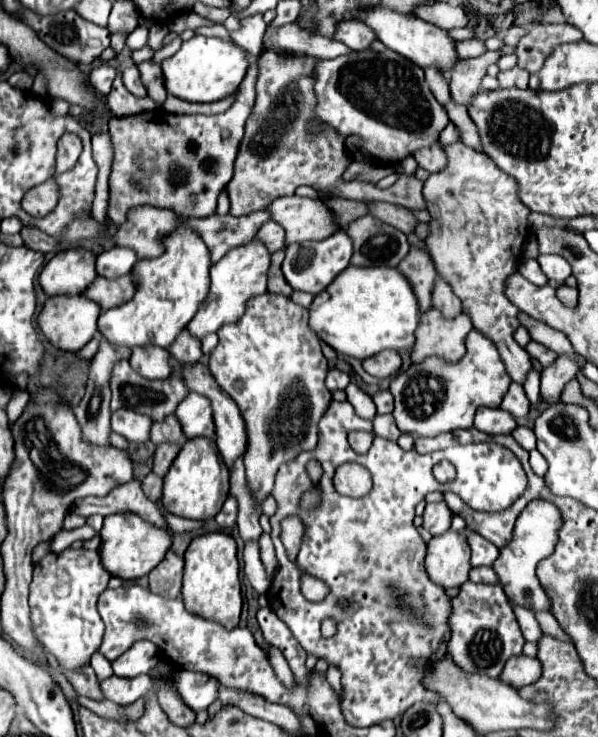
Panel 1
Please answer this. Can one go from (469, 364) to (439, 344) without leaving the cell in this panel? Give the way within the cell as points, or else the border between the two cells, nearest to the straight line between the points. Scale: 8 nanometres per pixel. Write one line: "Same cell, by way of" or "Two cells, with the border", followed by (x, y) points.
Two cells, with the border (413, 362), (419, 363), (426, 359), (426, 357), (431, 356), (443, 357), (447, 362), (459, 361), (465, 355), (465, 342), (468, 333), (473, 328)

